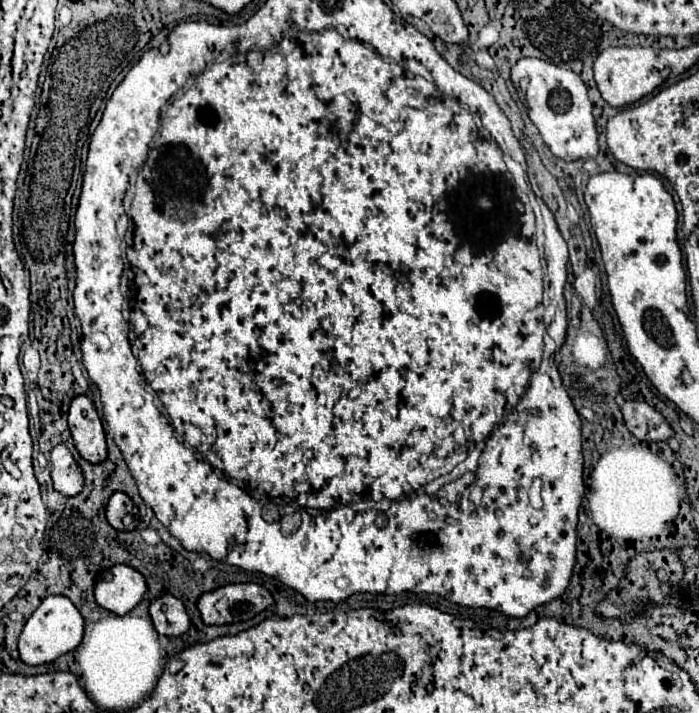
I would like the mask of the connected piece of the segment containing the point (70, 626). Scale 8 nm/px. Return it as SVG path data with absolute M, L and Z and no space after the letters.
M46 596L34 614L26 620L24 630L18 638L20 658L26 664L46 664L62 654L74 650L84 636L84 618L78 608L66 596Z

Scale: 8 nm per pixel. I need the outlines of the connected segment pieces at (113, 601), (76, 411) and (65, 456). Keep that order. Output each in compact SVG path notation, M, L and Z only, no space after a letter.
M116 564L110 570L114 578L110 582L98 582L96 602L118 616L126 616L146 594L146 580L138 570L126 564Z
M76 396L70 404L68 412L70 434L74 438L74 446L86 462L100 464L106 460L106 436L98 412L90 398Z
M58 444L50 452L50 468L52 468L52 480L54 480L54 490L64 494L64 496L76 496L80 494L84 486L84 476L70 454L70 450L64 444Z

